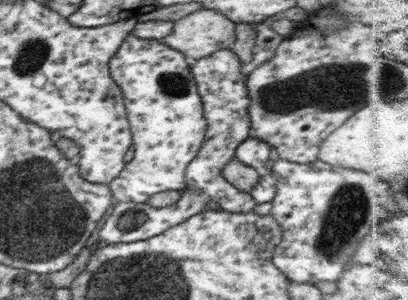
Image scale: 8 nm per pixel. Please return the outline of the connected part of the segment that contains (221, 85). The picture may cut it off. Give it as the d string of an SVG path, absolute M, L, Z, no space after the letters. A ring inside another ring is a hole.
M232 47L220 49L206 57L191 61L190 69L197 83L197 91L204 105L204 119L208 124L206 137L196 158L187 166L187 185L203 191L220 209L232 213L248 213L257 204L250 193L236 189L222 175L224 166L235 159L236 148L252 136L249 119L249 93L246 84L246 68L233 52Z

